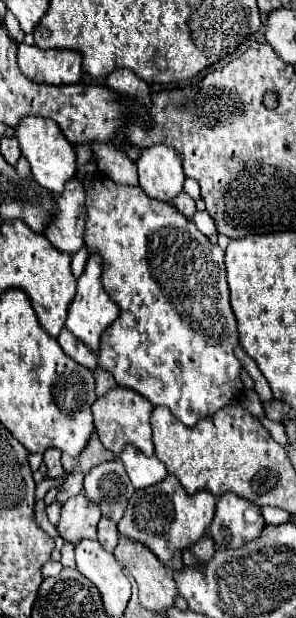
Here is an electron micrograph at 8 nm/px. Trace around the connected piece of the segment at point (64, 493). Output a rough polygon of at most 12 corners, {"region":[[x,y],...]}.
{"region":[[67,475],[57,501],[63,505],[71,495],[83,491],[83,475]]}

